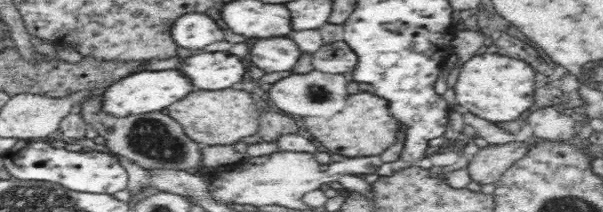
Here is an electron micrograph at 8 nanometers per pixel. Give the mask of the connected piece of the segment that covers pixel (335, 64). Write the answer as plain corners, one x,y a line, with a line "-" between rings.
343,41
334,44
324,44
314,56
312,64
320,72
328,74
348,74
356,68
358,57
350,48
350,45

